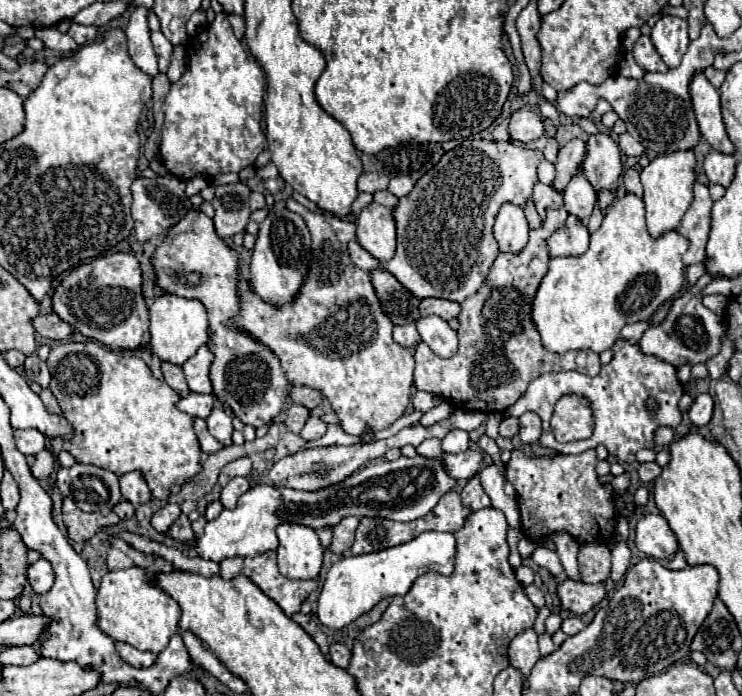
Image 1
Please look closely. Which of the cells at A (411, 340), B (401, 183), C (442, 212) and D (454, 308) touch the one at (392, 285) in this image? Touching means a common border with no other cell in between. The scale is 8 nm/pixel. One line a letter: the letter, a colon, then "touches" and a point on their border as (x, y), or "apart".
A: touches (404, 324)
B: apart
C: touches (401, 283)
D: touches (419, 308)

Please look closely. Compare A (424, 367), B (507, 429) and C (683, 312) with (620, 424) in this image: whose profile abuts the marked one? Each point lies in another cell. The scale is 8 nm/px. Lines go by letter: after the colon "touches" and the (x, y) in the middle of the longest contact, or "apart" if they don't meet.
A: touches (551, 372)
B: touches (512, 415)
C: touches (655, 356)

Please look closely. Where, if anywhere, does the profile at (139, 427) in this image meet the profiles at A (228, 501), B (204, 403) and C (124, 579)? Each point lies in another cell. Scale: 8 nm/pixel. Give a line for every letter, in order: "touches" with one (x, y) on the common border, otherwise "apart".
A: apart
B: touches (181, 410)
C: apart

